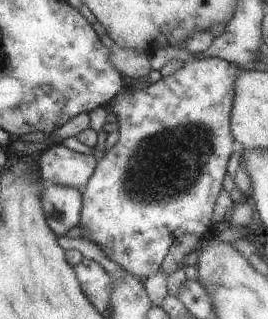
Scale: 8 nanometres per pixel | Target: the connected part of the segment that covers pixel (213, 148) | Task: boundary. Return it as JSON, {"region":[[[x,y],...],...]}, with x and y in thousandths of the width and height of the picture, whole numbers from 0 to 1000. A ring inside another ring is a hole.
{"region":[[[754,179],[694,197],[631,238],[597,241],[597,248],[552,270],[478,285],[481,276],[463,270],[440,285],[388,332],[396,351],[418,351],[437,376],[440,436],[433,448],[396,476],[362,486],[366,505],[351,539],[336,558],[299,589],[302,649],[295,658],[295,687],[284,712],[299,715],[302,740],[354,768],[366,768],[381,796],[440,824],[463,850],[496,859],[526,887],[556,865],[582,859],[601,840],[601,821],[619,803],[627,781],[642,771],[653,746],[690,734],[728,734],[746,746],[769,740],[784,718],[784,677],[799,630],[813,614],[836,571],[843,530],[873,508],[873,480],[866,476],[869,426],[854,404],[854,370],[862,361],[862,332],[869,329],[869,257],[884,232],[903,223],[873,197],[840,191],[813,179]]]}

